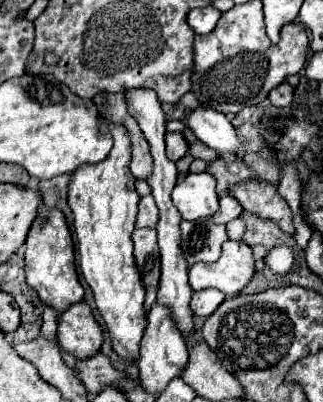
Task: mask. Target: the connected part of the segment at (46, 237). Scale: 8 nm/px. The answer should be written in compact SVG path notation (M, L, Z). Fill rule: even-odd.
M40 208L38 218L32 224L24 246L26 246L26 254L24 254L26 282L38 292L44 306L50 306L58 314L62 314L68 306L84 300L84 288L78 282L78 274L74 266L74 242L66 226L64 214L60 210Z

